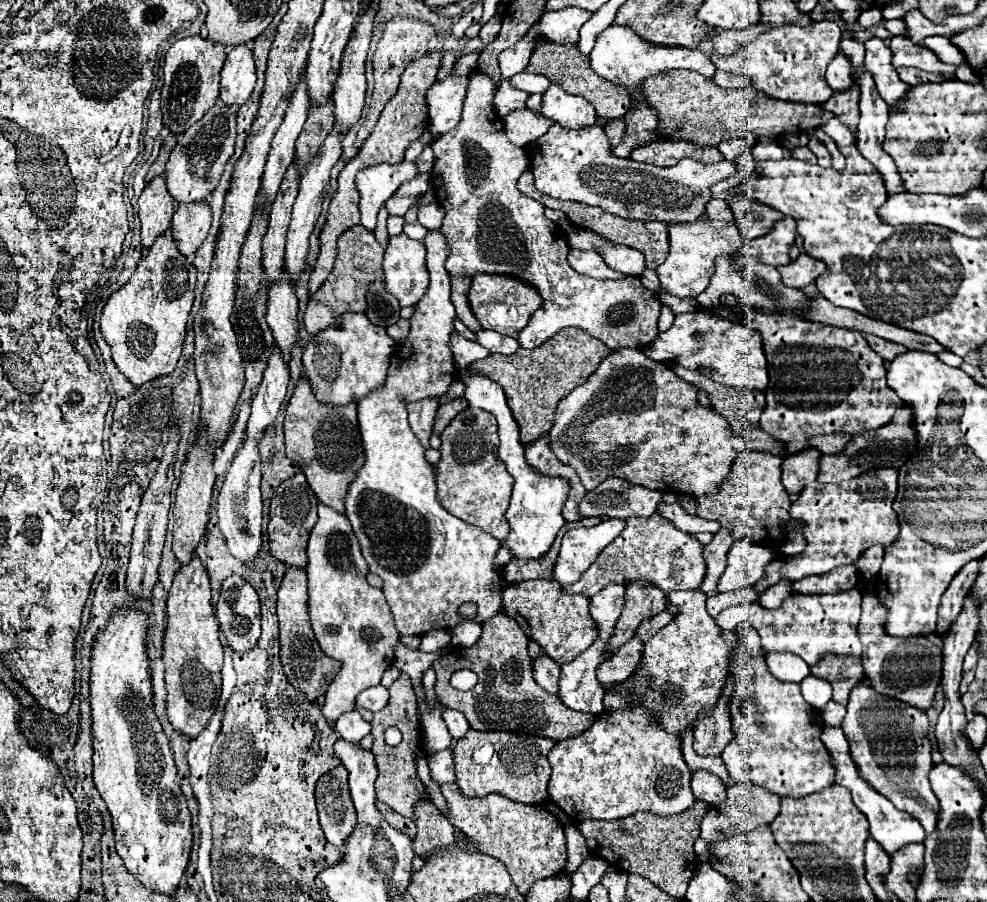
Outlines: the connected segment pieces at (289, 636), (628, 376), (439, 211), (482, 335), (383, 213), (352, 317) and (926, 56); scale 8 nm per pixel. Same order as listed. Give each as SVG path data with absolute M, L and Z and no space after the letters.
M290 568L284 574L282 586L278 588L278 620L280 620L280 658L284 664L284 672L292 686L300 688L308 696L308 700L316 700L322 696L330 682L334 680L340 664L328 658L314 638L310 620L308 620L308 582L304 568Z
M618 348L600 362L584 384L574 388L574 392L558 404L556 420L550 430L550 448L560 462L576 470L586 490L594 490L604 478L616 476L652 490L700 498L720 490L736 456L748 446L744 438L732 432L730 424L718 412L698 404L696 388L678 378L666 364L650 360L638 348Z
M438 202L426 204L426 206L422 206L418 210L418 222L422 226L426 226L428 230L430 228L440 228L442 226L442 220L444 220L444 208Z
M480 330L476 332L476 340L478 344L482 344L484 348L488 348L490 352L500 352L500 354L512 354L520 348L516 338L508 338L500 332L492 332L492 330Z
M382 206L382 208L380 208L380 214L378 214L378 226L376 226L376 230L374 230L374 236L376 236L376 240L378 240L382 246L386 246L386 242L388 242L388 238L390 238L388 230L386 230L386 218L388 218L388 210L386 210L385 206Z
M344 314L340 326L326 328L320 336L312 338L302 364L314 396L328 406L344 406L384 386L394 348L394 340L388 338L386 330L374 326L366 314Z
M892 36L890 48L892 48L892 54L894 54L892 56L894 66L914 66L914 68L934 72L934 74L942 74L942 76L954 76L954 72L956 72L956 68L952 64L942 62L928 48L912 44L912 40L908 40L906 36Z

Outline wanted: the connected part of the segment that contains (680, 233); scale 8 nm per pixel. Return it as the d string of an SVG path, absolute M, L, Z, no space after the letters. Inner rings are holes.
M712 198L708 202L708 218L710 220L696 220L690 224L670 224L668 236L670 236L670 254L664 264L656 268L656 274L660 278L660 284L664 290L678 298L696 298L700 292L706 290L706 284L710 284L710 278L714 276L714 266L718 256L734 254L743 244L742 234L734 224L732 210L726 200Z

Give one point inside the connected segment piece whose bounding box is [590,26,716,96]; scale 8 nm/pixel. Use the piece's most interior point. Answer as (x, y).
(619, 55)

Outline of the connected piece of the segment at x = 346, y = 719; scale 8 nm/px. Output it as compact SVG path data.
M352 710L336 720L334 730L348 742L360 742L366 734L370 734L370 724L360 716L358 710Z

